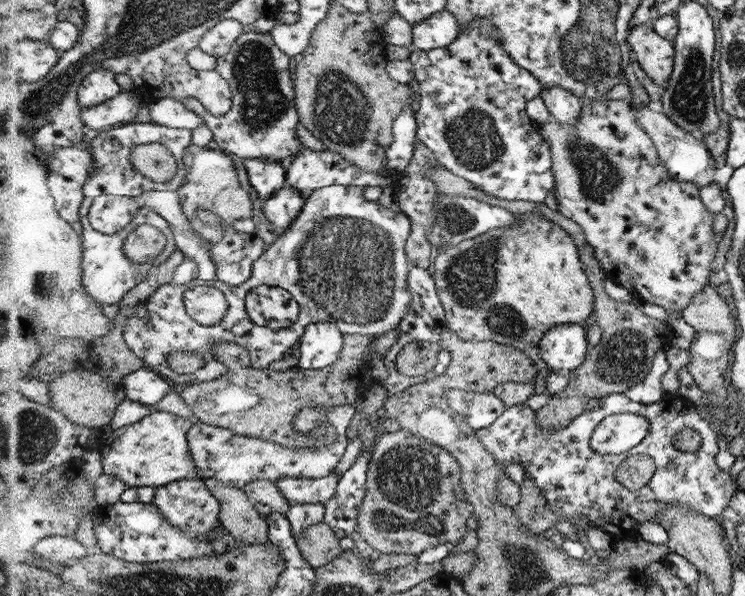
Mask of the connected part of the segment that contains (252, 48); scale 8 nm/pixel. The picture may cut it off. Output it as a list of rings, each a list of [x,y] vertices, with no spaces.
[[[247,30],[236,42],[233,51],[226,56],[214,58],[214,63],[209,66],[217,70],[230,84],[234,91],[234,106],[224,116],[212,114],[203,101],[189,96],[180,100],[191,111],[197,112],[212,127],[215,132],[215,142],[222,146],[226,152],[233,154],[237,159],[261,158],[262,160],[274,160],[282,162],[285,156],[294,157],[302,148],[302,142],[296,134],[298,115],[294,106],[294,89],[290,78],[290,58],[287,53],[279,48],[271,36],[271,33]]]

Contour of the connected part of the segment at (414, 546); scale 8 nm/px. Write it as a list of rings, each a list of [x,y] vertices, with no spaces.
[[[402,428],[378,438],[369,458],[365,497],[357,518],[359,534],[368,546],[381,552],[385,559],[389,554],[419,555],[427,548],[434,548],[445,542],[462,542],[469,531],[466,520],[474,516],[474,508],[460,484],[462,478],[458,464],[447,449],[433,445],[423,437],[410,434]]]

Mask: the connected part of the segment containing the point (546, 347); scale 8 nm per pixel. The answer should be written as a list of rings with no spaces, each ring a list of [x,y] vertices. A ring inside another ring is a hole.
[[[580,324],[559,325],[543,337],[539,343],[539,355],[551,370],[567,373],[587,359],[588,343]]]

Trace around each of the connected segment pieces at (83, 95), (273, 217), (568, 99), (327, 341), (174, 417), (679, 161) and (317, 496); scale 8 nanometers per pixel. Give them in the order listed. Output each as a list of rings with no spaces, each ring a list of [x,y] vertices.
[[[107,68],[93,72],[79,88],[79,103],[82,108],[94,108],[122,95],[126,89],[119,83],[116,75],[116,72]]]
[[[288,185],[262,202],[262,212],[266,215],[266,219],[280,230],[286,231],[290,224],[299,217],[307,200],[304,200],[300,190]]]
[[[546,87],[539,97],[544,101],[554,120],[565,125],[573,125],[580,118],[583,100],[574,96],[572,91],[562,87]]]
[[[316,322],[308,326],[299,342],[299,363],[297,367],[302,369],[322,369],[334,364],[339,359],[340,353],[343,351],[343,334],[336,324],[328,324],[328,322]]]
[[[158,411],[147,416],[136,424],[115,429],[114,434],[107,437],[101,445],[101,456],[103,468],[108,475],[122,478],[130,487],[163,487],[182,479],[194,479],[196,470],[199,477],[205,478],[192,454],[190,432],[191,428],[198,422],[195,417],[182,417],[172,412]]]
[[[632,104],[635,113],[638,116],[639,124],[650,134],[651,140],[655,143],[658,149],[659,159],[667,165],[670,176],[675,181],[684,183],[692,183],[699,189],[708,187],[710,182],[714,180],[714,160],[706,148],[706,144],[702,139],[695,137],[681,125],[678,125],[664,112],[652,111],[648,106],[643,104]]]
[[[336,470],[323,476],[322,478],[281,478],[275,480],[275,485],[279,488],[279,491],[283,494],[283,497],[294,506],[296,504],[326,504],[336,492],[338,481],[342,475],[336,475]]]

